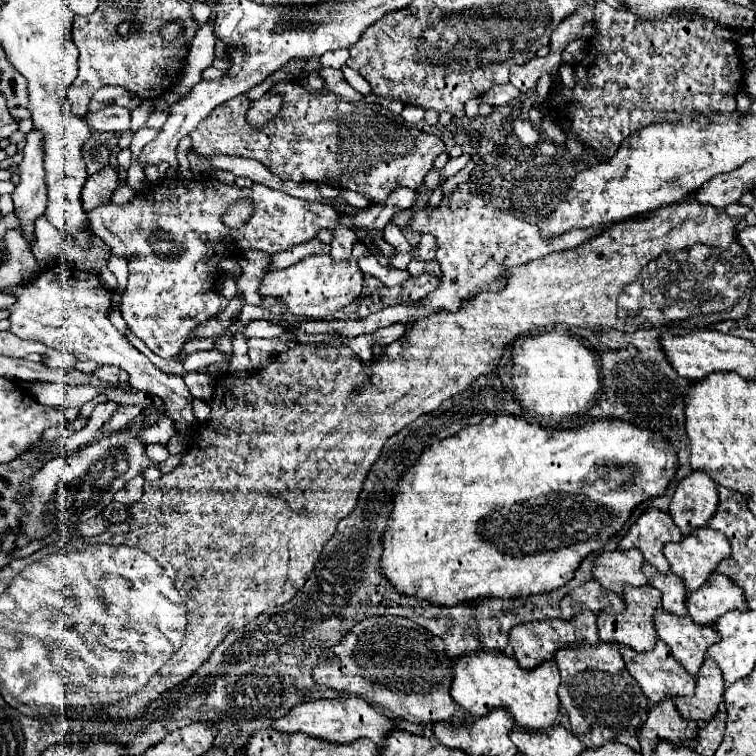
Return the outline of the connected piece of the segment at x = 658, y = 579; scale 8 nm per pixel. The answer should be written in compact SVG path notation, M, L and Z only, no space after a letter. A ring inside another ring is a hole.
M645 564L643 566L643 572L649 580L651 586L655 586L661 594L663 594L663 608L671 614L687 614L687 608L685 608L685 598L687 598L687 590L681 582L679 576L667 572L667 574L661 574L657 572L657 568L653 568L651 564Z

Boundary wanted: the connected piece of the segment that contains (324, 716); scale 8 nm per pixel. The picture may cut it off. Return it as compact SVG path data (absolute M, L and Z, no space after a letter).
M321 698L321 700L303 700L297 704L297 708L291 708L287 716L277 718L273 722L273 728L283 734L293 734L293 732L303 732L307 736L313 736L317 740L329 740L329 742L339 742L339 744L349 744L359 738L369 738L375 744L383 744L385 736L393 730L393 720L383 716L379 710L375 710L369 702L363 698Z

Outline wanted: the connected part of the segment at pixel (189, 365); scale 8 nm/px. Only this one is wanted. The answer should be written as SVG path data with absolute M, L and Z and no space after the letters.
M197 350L197 352L191 352L191 354L187 356L187 360L183 362L183 368L185 368L187 372L195 372L195 370L201 368L201 366L219 362L219 358L221 358L221 352L217 352L217 350Z

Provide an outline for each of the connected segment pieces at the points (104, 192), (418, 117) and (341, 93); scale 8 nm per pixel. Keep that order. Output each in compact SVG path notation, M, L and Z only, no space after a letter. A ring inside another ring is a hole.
M105 166L99 174L93 174L87 178L83 186L83 208L91 210L93 206L101 206L109 202L109 196L119 186L119 178L115 176L113 166Z
M405 106L405 110L403 110L403 114L401 114L401 116L403 116L407 122L415 124L423 120L425 110L421 110L421 108L417 106Z
M323 66L319 70L319 76L323 78L325 82L325 94L335 94L337 98L347 98L349 102L359 102L363 100L363 94L359 94L357 90L353 90L349 86L349 82L345 80L343 72L341 70L335 70L335 68L329 68L329 66Z

